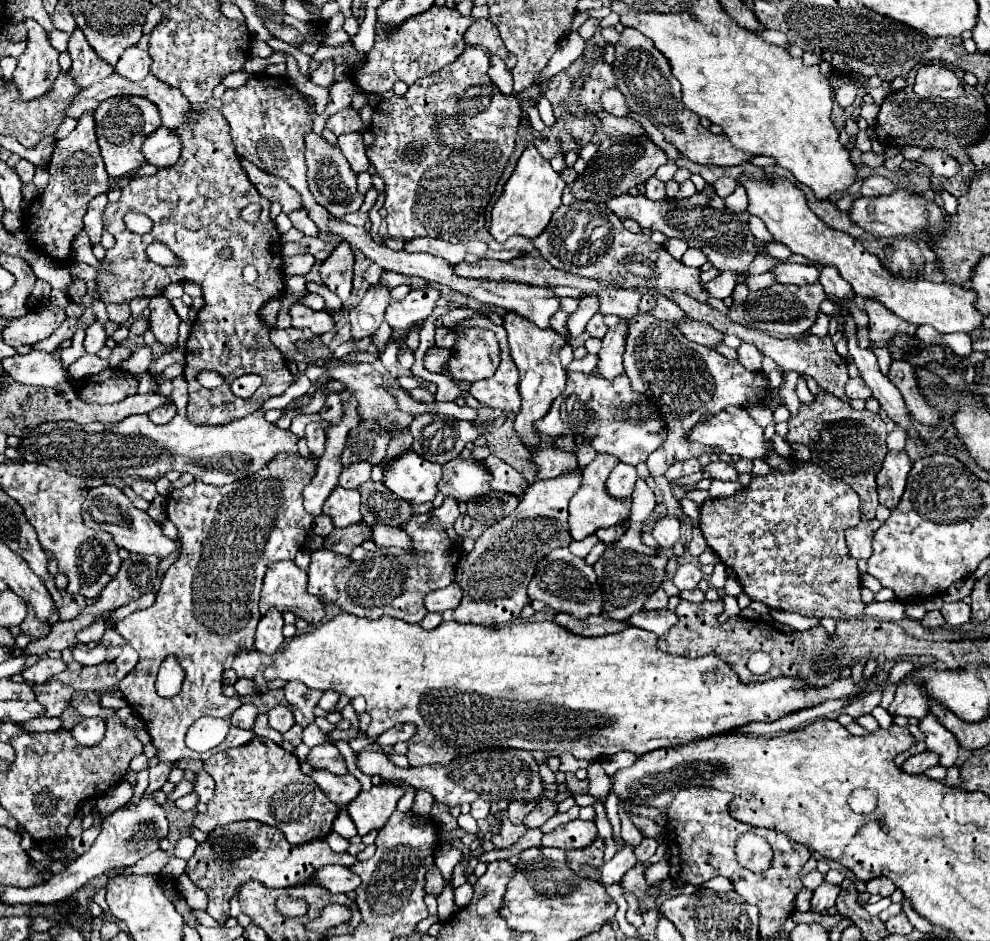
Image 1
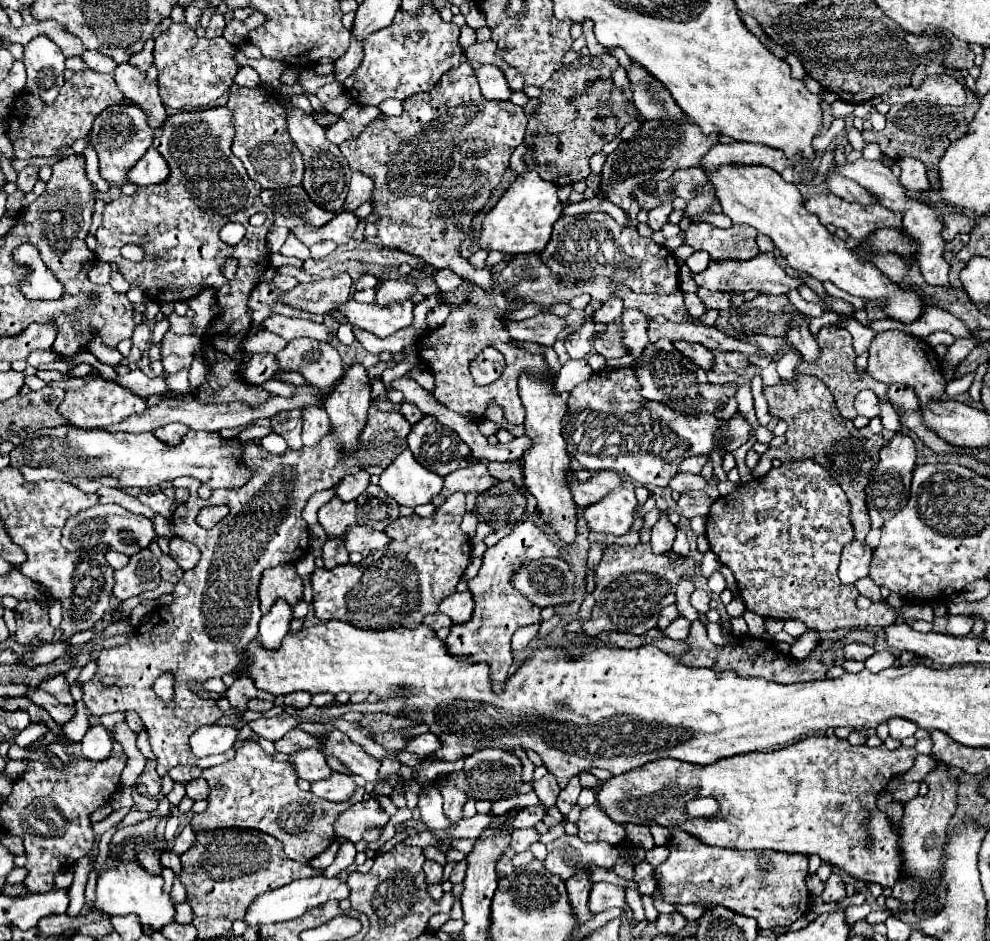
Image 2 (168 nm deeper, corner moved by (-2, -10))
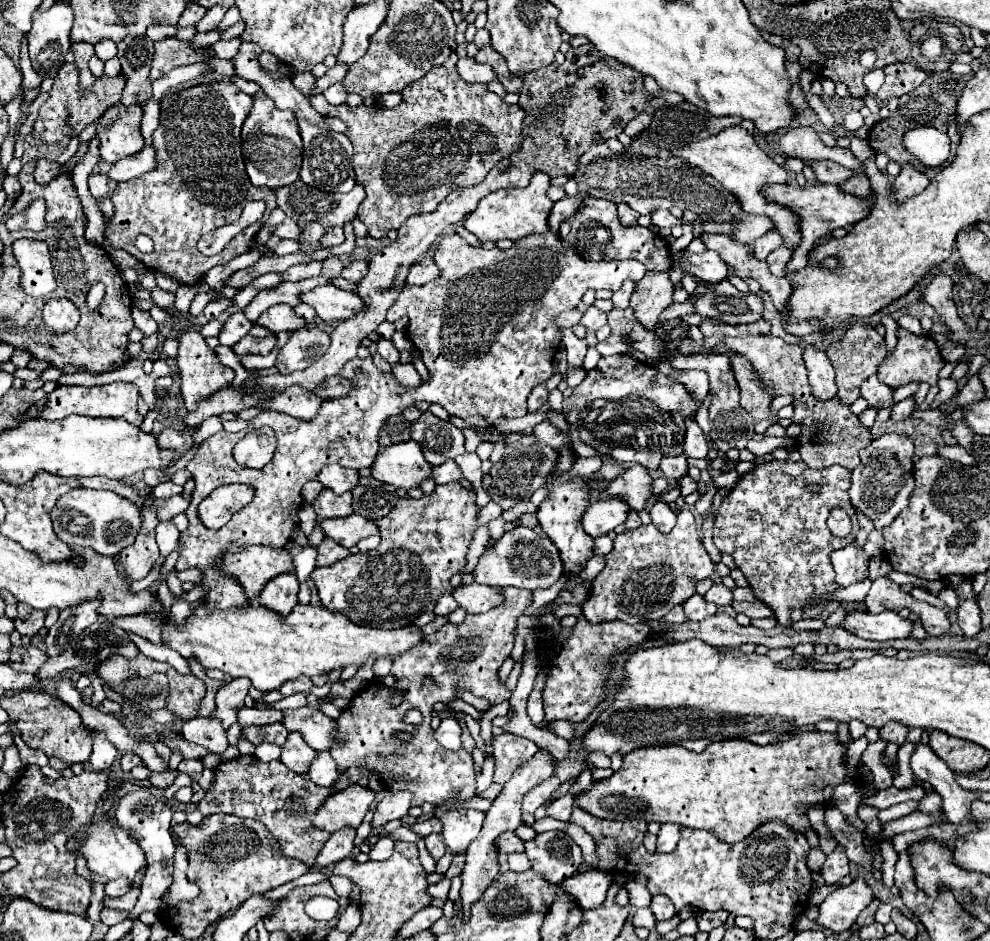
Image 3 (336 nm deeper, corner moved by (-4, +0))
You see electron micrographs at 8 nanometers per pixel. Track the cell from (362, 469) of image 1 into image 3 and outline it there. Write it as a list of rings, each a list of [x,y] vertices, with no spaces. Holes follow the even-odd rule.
[[[328,464],[320,470],[318,478],[316,478],[324,488],[330,488],[334,494],[342,494],[342,492],[350,492],[356,482],[358,482],[358,472],[338,466],[338,464]]]

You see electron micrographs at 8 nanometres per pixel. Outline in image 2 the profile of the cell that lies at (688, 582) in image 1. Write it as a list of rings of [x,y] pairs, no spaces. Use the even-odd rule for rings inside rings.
[[[696,588],[692,594],[690,594],[690,602],[692,606],[698,610],[698,612],[708,612],[708,604],[710,604],[710,594],[702,588]]]

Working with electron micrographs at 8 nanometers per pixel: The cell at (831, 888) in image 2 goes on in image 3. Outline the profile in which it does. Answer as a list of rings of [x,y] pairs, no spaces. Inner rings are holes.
[[[838,844],[836,850],[826,856],[826,862],[820,868],[820,874],[826,880],[826,884],[836,884],[842,876],[846,876],[848,874],[848,862],[850,860],[844,852],[844,846]]]

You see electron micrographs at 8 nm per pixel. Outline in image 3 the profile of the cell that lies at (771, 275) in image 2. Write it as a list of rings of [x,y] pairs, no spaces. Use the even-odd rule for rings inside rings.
[[[706,250],[702,254],[692,254],[692,252],[682,252],[674,256],[674,266],[680,266],[684,274],[692,274],[704,282],[718,284],[728,276],[728,266],[720,258],[718,252]]]

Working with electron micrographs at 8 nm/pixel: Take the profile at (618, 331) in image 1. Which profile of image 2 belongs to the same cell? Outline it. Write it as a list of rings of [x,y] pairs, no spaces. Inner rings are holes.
[[[624,310],[622,312],[622,344],[626,346],[628,354],[638,358],[648,344],[646,336],[646,322],[648,316],[644,316],[640,310]]]

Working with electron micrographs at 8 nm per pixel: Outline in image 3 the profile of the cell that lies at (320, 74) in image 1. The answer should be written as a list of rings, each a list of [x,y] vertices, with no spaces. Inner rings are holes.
[[[332,84],[326,92],[324,92],[324,98],[334,104],[334,106],[340,106],[340,104],[346,104],[346,90],[342,84]]]

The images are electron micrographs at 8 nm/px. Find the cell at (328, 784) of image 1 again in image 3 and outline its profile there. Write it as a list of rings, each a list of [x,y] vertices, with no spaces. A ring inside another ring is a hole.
[[[318,752],[316,760],[312,762],[312,768],[308,770],[308,776],[318,786],[332,786],[334,780],[338,780],[340,774],[336,770],[336,764],[334,764],[330,752]]]

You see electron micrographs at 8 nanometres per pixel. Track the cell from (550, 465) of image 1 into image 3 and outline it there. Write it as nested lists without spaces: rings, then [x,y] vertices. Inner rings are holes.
[[[630,464],[624,472],[624,476],[618,476],[608,484],[608,494],[618,496],[624,494],[626,502],[632,510],[642,512],[646,508],[646,502],[654,496],[652,492],[654,478],[648,474],[648,470],[640,464]]]

